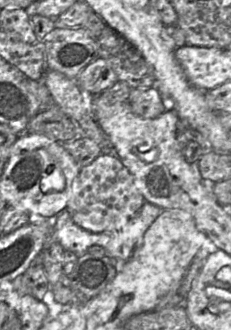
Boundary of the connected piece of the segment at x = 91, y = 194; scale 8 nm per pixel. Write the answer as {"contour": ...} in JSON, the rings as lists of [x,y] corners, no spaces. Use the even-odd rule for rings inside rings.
{"contour":[[[102,153],[92,163],[81,167],[72,186],[66,209],[72,220],[91,233],[120,230],[147,202],[137,189],[132,174],[115,154]]]}

